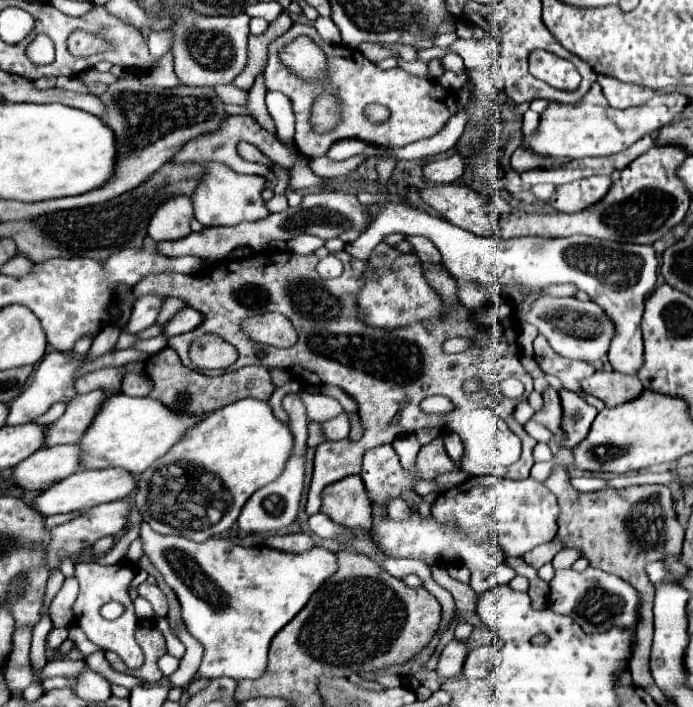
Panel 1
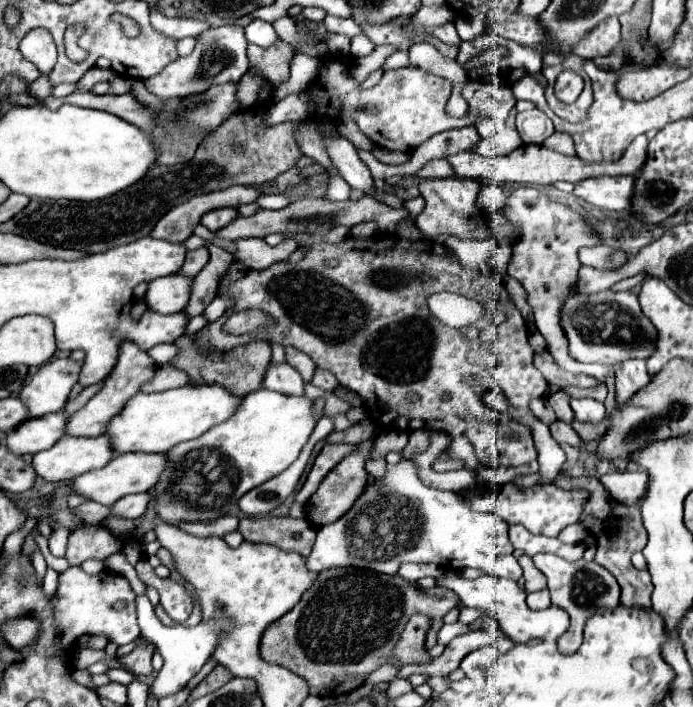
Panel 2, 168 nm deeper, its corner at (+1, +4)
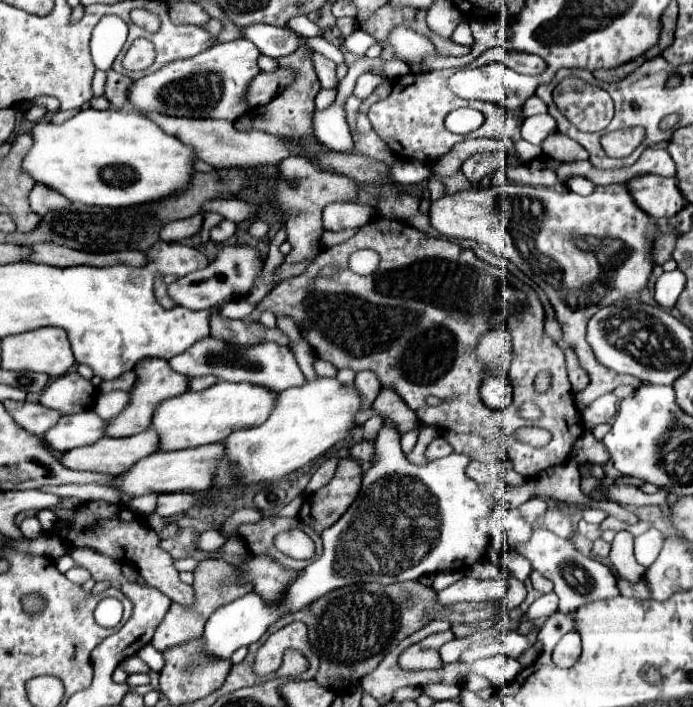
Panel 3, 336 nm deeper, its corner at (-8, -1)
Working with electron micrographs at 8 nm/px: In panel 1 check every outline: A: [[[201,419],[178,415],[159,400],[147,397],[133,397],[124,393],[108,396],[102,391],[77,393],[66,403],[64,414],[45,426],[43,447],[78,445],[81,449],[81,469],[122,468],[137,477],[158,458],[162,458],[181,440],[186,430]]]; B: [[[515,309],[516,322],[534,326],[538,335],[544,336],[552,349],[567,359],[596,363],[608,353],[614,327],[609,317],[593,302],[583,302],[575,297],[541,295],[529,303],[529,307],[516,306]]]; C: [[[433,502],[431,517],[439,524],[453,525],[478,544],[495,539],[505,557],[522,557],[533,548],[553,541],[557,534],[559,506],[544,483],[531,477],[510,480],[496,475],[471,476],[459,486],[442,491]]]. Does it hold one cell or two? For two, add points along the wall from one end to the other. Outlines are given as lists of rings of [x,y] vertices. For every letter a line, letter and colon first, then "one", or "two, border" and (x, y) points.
A: two, border (107, 395), (99, 404), (97, 411), (81, 434), (77, 444)
B: one
C: one

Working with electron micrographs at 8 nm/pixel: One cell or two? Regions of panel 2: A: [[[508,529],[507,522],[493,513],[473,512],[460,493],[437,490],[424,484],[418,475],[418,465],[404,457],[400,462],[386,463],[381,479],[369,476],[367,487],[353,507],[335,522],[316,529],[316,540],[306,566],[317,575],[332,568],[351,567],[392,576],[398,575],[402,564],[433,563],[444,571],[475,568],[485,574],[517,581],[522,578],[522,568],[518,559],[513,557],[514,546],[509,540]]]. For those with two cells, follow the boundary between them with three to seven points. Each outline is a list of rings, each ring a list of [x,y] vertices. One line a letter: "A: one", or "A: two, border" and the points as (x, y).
A: one

